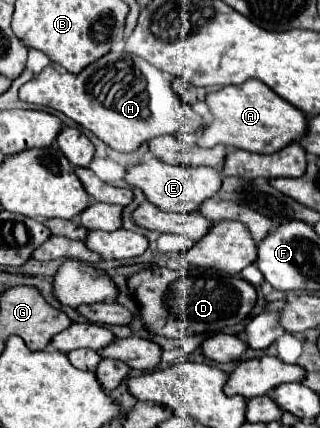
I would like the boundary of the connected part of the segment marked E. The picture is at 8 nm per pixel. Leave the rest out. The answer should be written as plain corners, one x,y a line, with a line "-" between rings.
150,158
148,162
126,168
124,182
132,188
140,188
144,192
146,200
152,202
154,206
158,206
160,210
194,212
206,198
212,198
220,190
222,176
220,176
220,170
216,170
212,166
196,166
196,168
170,166
158,158

